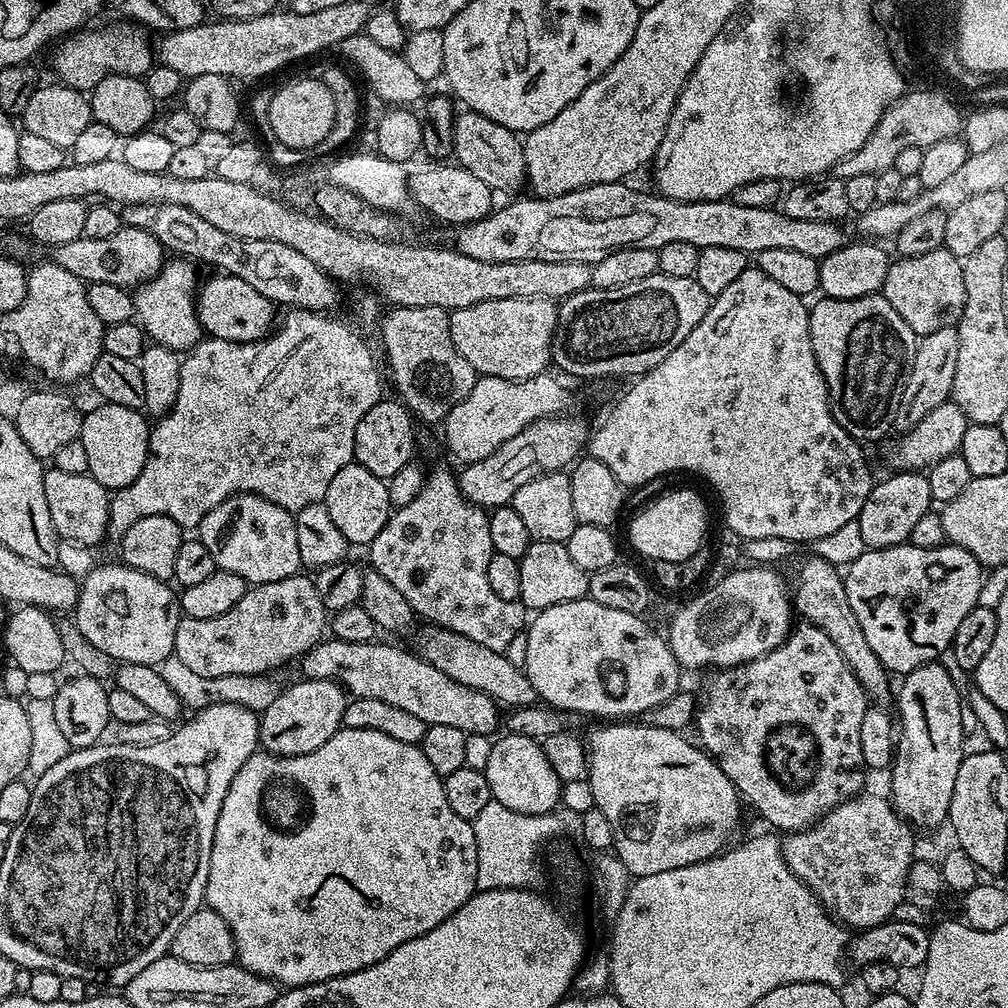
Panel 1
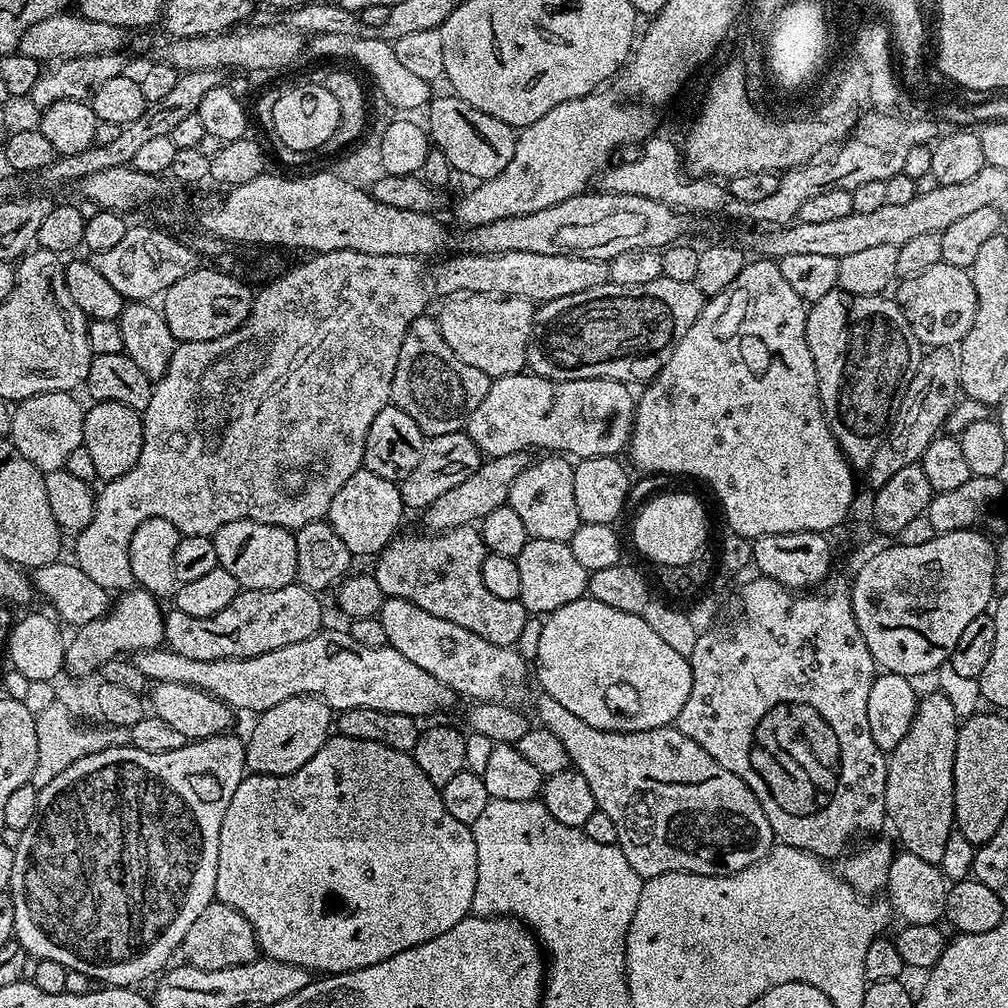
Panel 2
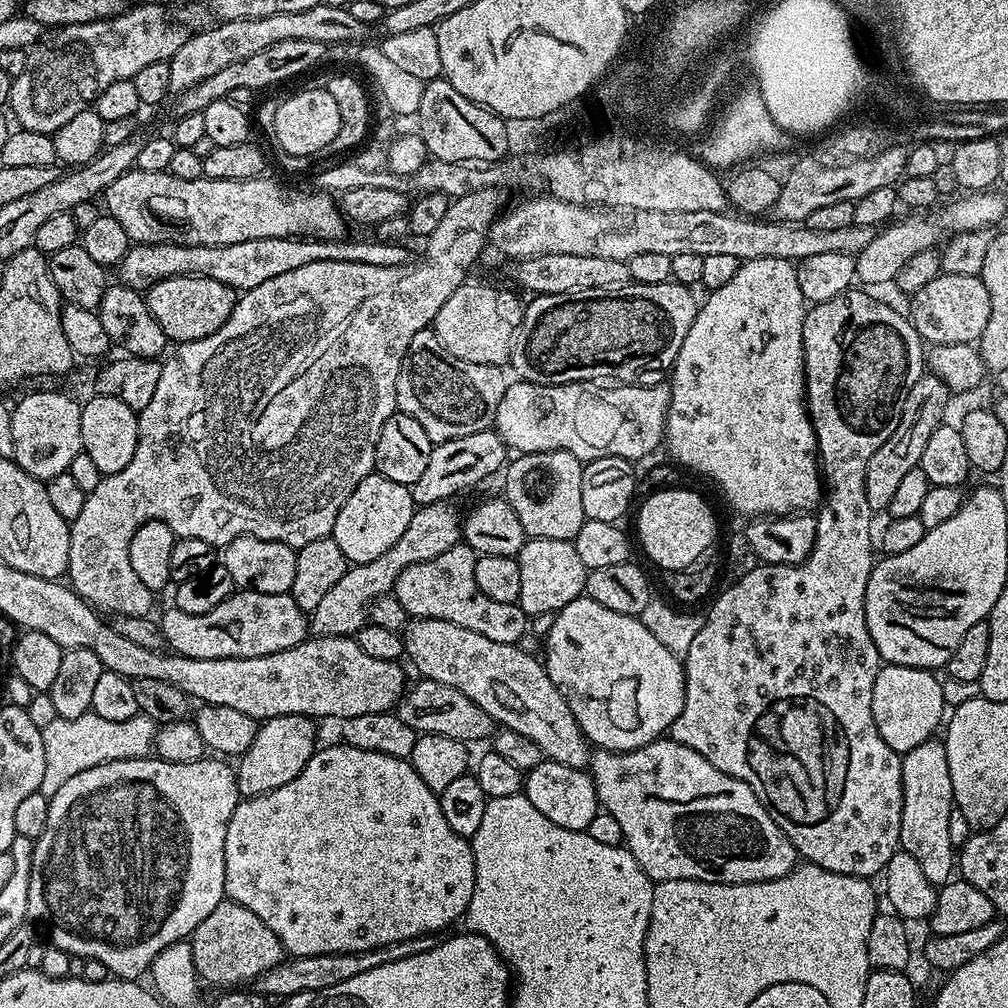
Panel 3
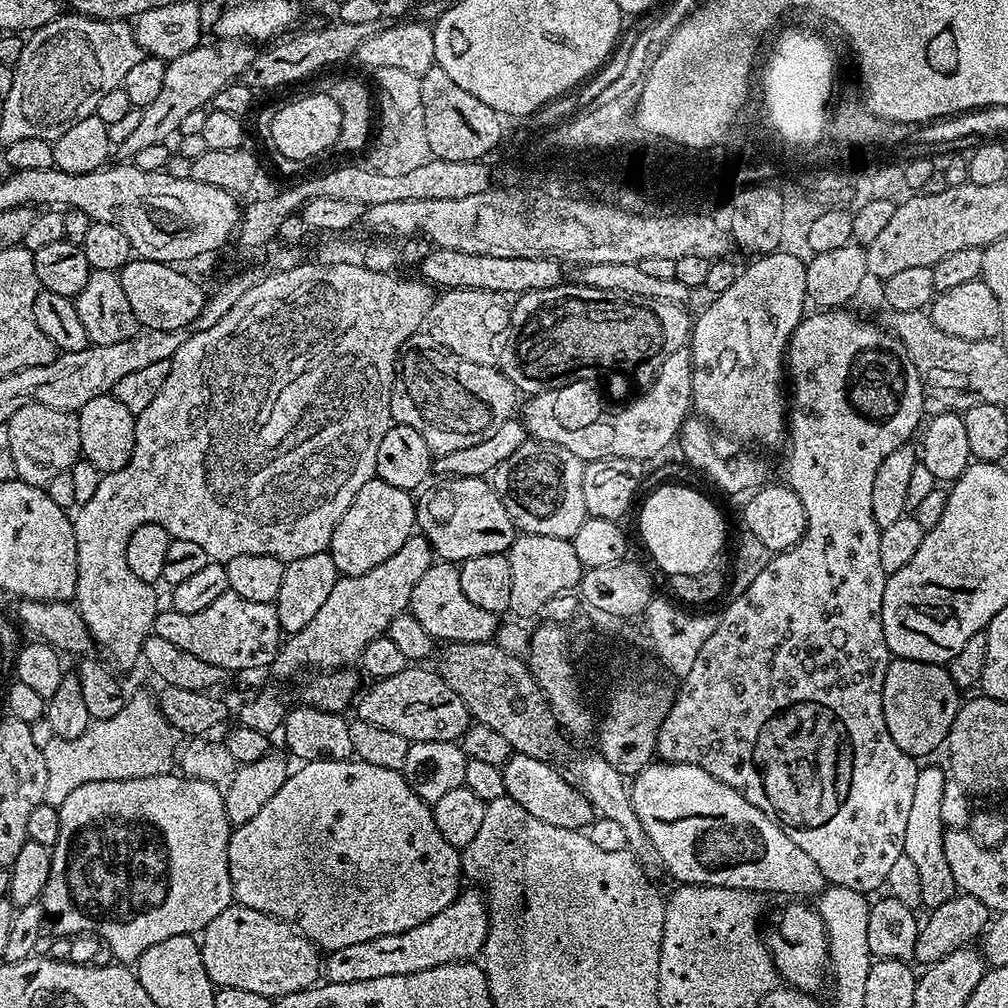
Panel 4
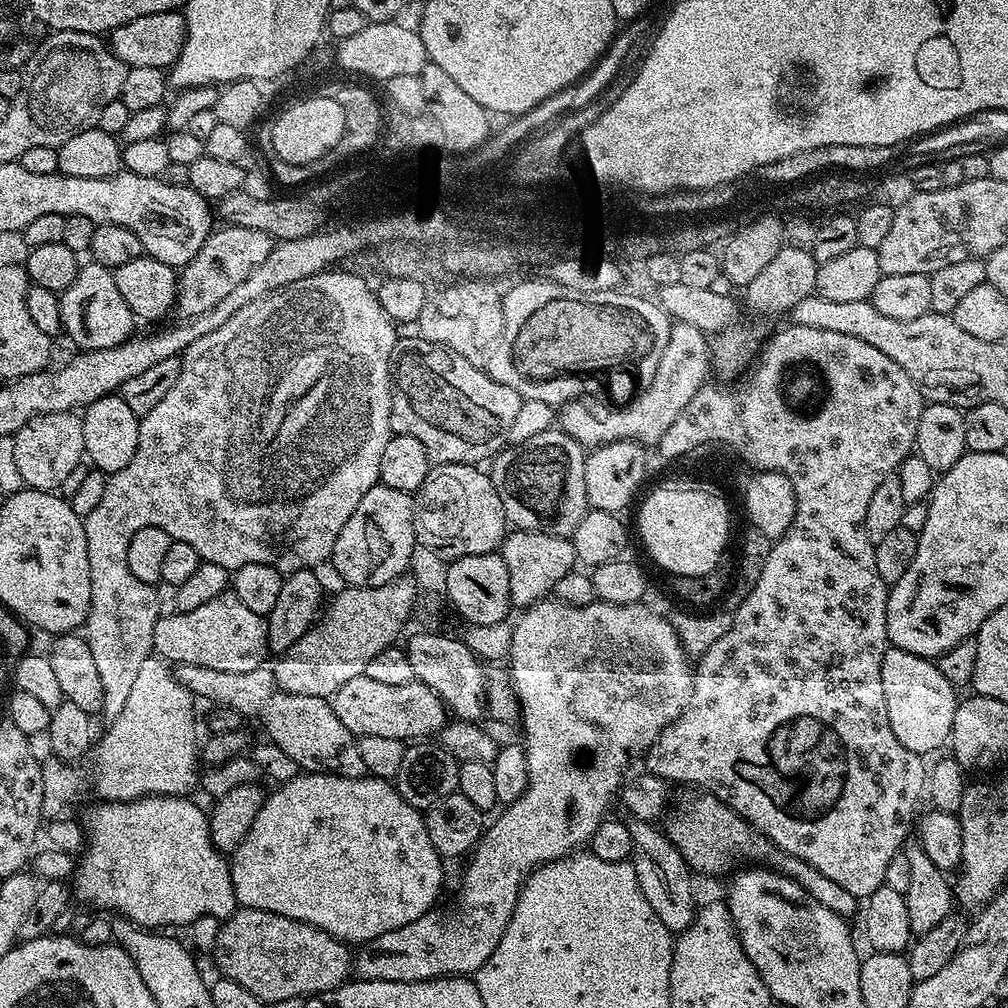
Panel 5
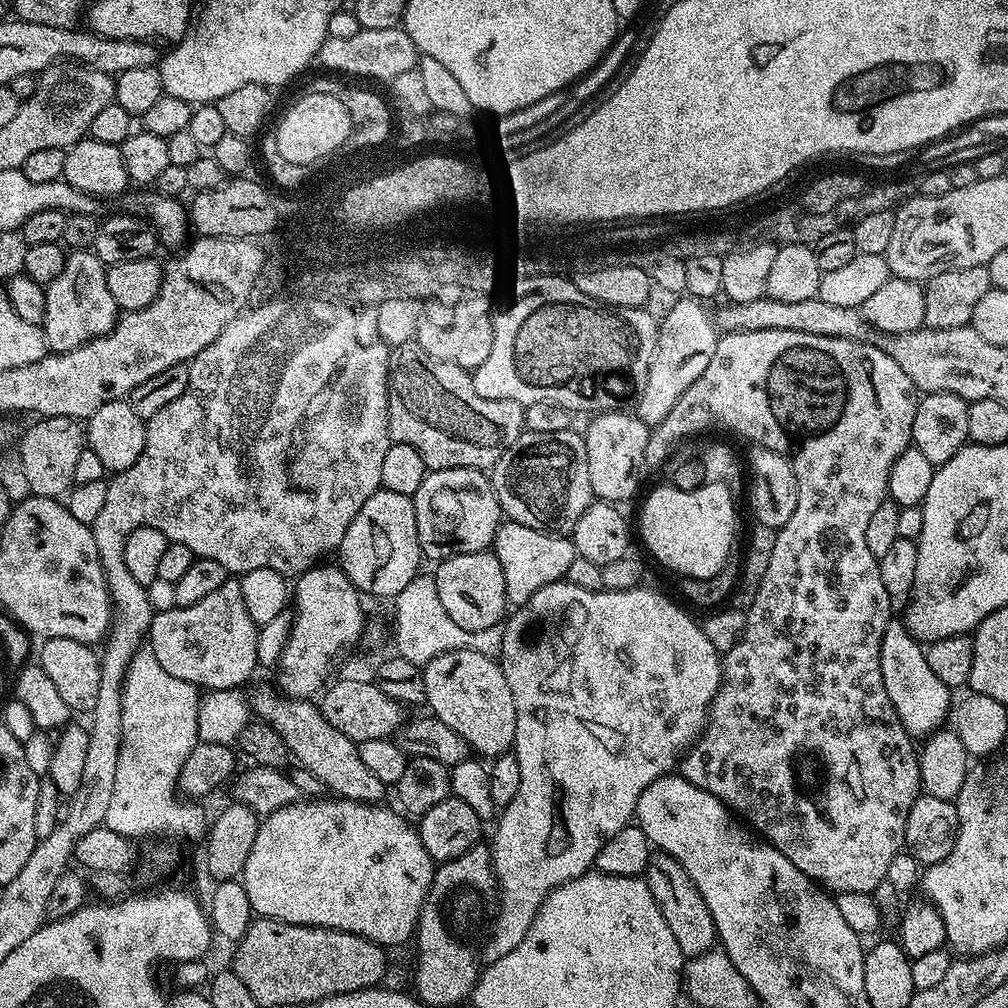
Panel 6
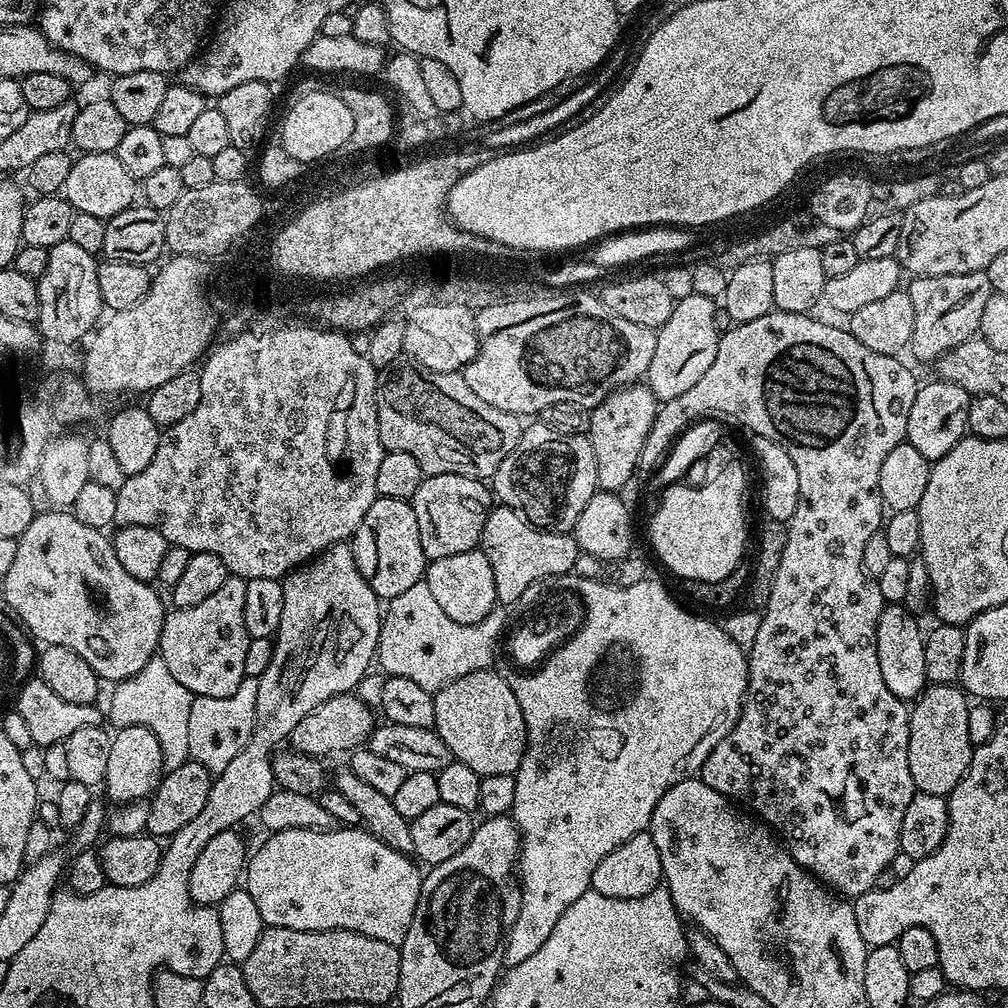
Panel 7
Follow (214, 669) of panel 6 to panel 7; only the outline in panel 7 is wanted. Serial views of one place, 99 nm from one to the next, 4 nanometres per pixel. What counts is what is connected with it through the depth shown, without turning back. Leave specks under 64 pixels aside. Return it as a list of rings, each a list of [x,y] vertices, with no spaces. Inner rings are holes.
[[[229,574],[226,582],[210,598],[198,602],[198,606],[186,606],[185,608],[172,608],[162,622],[162,634],[158,655],[162,662],[166,662],[166,670],[174,674],[177,682],[182,682],[186,690],[190,690],[193,696],[205,696],[206,698],[230,698],[234,690],[244,681],[246,670],[246,646],[249,642],[249,634],[246,630],[246,586],[248,581],[241,576]]]

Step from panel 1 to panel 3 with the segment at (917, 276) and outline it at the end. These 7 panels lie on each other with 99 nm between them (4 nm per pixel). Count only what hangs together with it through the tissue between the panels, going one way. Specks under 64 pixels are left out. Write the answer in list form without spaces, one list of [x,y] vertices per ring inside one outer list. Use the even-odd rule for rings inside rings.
[[[941,274],[934,282],[926,282],[922,290],[911,293],[912,312],[910,319],[921,340],[929,345],[970,344],[980,339],[986,322],[990,322],[990,294],[979,276],[966,274]]]

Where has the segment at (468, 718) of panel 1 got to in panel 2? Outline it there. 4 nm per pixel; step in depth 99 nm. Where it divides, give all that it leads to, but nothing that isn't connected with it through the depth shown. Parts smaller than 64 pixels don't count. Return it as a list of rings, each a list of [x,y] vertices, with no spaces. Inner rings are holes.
[[[321,630],[302,642],[293,642],[290,646],[278,646],[278,650],[270,650],[254,658],[198,662],[196,658],[182,658],[182,654],[170,650],[167,646],[161,646],[149,648],[146,652],[137,652],[131,657],[131,661],[150,682],[178,682],[200,688],[228,704],[231,709],[241,708],[244,712],[252,712],[251,714],[270,710],[270,706],[278,706],[278,702],[286,702],[286,698],[295,696],[318,696],[337,713],[355,708],[369,708],[417,718],[444,712],[447,708],[454,707],[456,700],[458,701],[457,693],[453,692],[450,686],[438,682],[434,674],[426,674],[426,670],[414,666],[414,662],[398,654],[398,650],[390,647],[358,646],[358,642],[354,642],[352,633],[348,630],[344,632]]]

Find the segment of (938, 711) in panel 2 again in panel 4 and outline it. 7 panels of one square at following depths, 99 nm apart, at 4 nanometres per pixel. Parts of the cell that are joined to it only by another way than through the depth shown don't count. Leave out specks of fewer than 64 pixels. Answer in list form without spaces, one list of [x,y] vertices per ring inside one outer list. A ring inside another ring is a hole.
[[[921,767],[917,771],[914,782],[914,799],[906,821],[906,838],[904,839],[904,854],[914,862],[919,873],[920,904],[923,907],[926,906],[925,909],[928,910],[942,906],[942,902],[950,902],[950,898],[957,895],[958,892],[954,874],[946,862],[944,853],[946,829],[942,822],[942,794],[944,793],[946,772],[943,767],[941,768]]]

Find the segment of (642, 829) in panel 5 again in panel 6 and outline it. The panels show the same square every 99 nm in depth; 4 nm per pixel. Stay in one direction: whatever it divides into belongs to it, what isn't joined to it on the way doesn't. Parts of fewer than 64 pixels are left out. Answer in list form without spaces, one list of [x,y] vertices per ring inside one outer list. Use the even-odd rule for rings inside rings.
[[[649,855],[648,868],[642,879],[650,886],[650,894],[654,894],[654,902],[658,902],[658,910],[662,910],[662,918],[666,918],[666,926],[670,926],[685,958],[700,956],[717,947],[714,918],[710,918],[710,910],[706,910],[702,894],[694,886],[694,882],[690,882],[690,876],[682,870],[682,866],[673,856]]]

